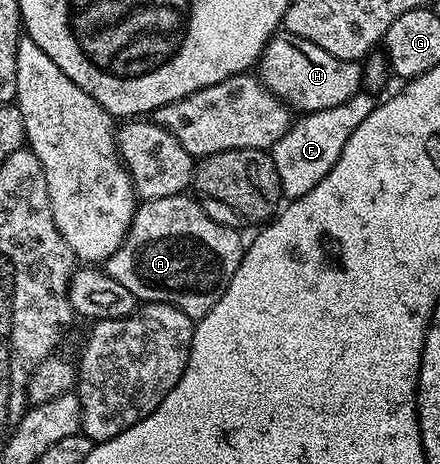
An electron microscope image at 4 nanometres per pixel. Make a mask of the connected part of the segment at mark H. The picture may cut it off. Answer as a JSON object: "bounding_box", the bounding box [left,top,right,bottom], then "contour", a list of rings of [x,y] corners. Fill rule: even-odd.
{"bounding_box":[259,30,363,114],"contour":[[[284,30],[278,31],[277,35],[272,36],[267,42],[267,46],[261,52],[260,68],[259,79],[267,86],[267,90],[271,90],[271,94],[275,94],[284,104],[288,104],[290,109],[301,114],[339,106],[363,88],[363,68],[358,61],[335,58],[335,54],[327,54],[323,46],[315,46],[315,42],[307,42],[307,38],[299,38]]]}

